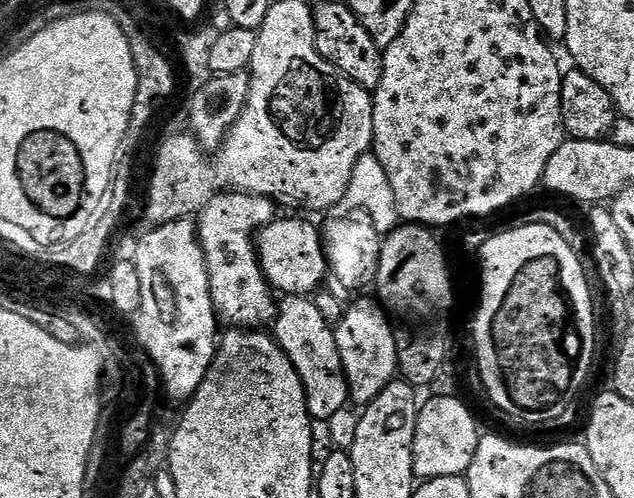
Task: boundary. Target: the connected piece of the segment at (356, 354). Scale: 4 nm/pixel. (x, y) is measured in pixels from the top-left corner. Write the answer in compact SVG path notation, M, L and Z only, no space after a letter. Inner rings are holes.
M353 301L334 328L344 375L348 381L348 397L353 403L357 402L360 408L374 401L378 392L390 385L398 374L393 323L383 305L373 302Z

